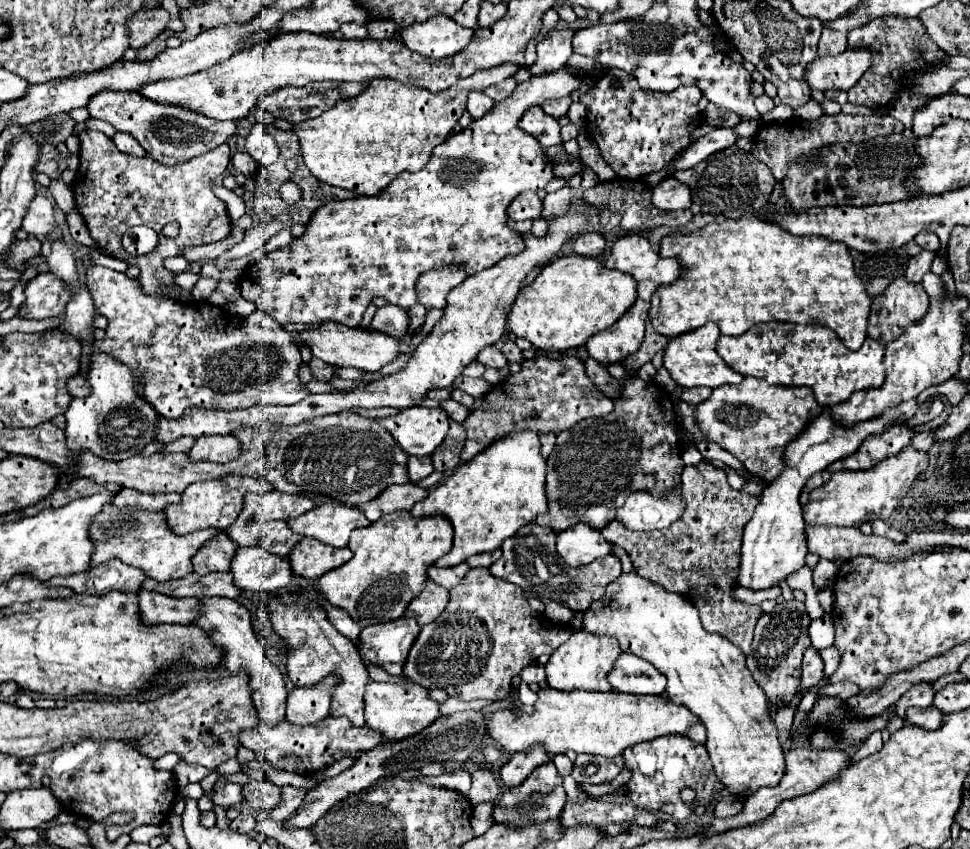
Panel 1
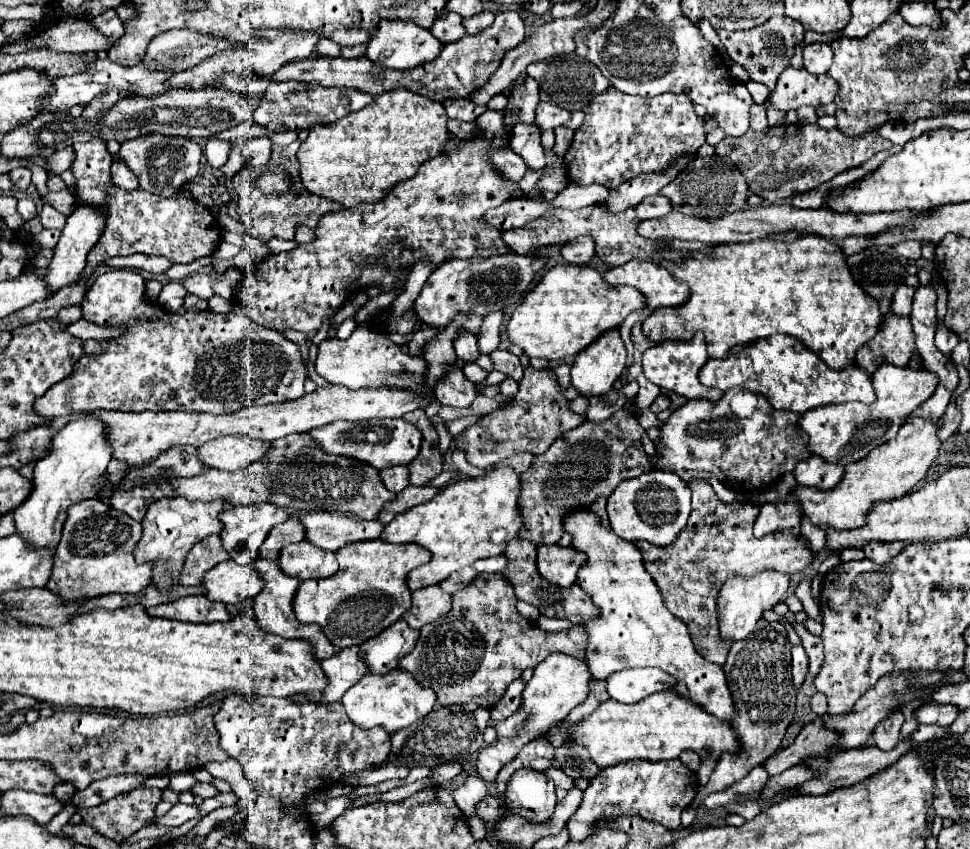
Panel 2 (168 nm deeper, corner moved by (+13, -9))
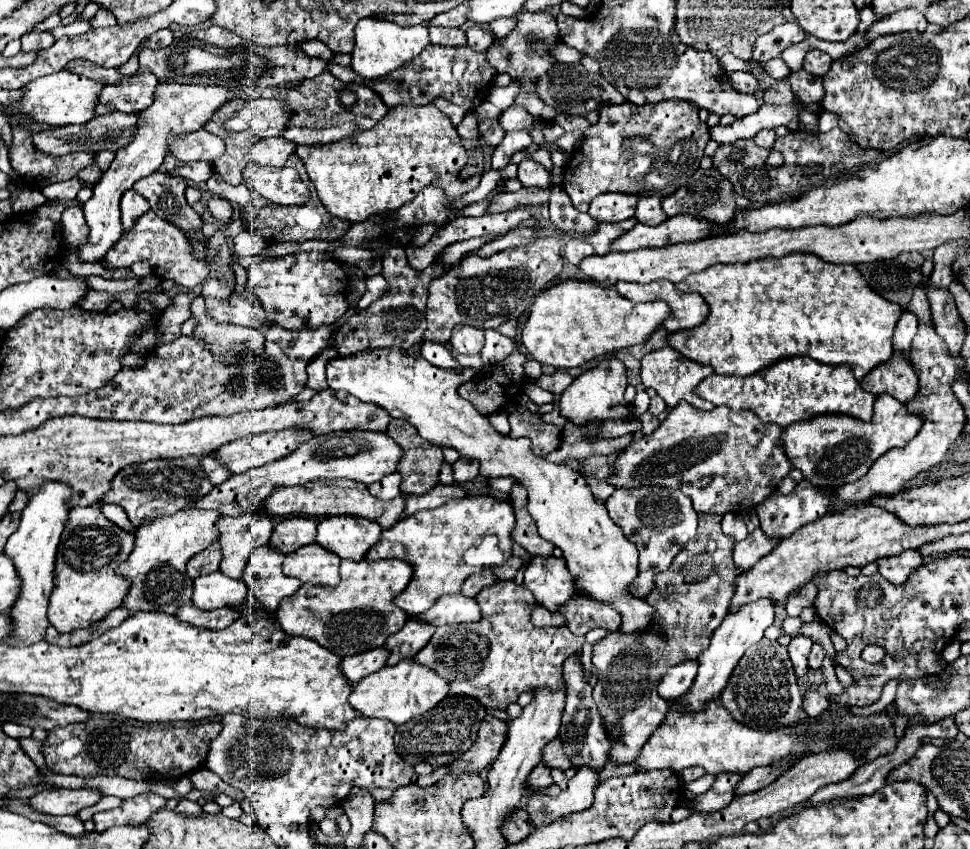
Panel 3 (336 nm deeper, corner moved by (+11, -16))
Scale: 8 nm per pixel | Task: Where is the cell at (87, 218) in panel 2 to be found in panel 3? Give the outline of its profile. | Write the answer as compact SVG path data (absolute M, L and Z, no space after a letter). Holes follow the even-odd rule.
M160 84L154 92L154 102L150 108L140 112L140 122L134 134L132 144L120 148L116 152L114 162L104 172L102 180L94 186L94 196L84 202L84 218L88 224L88 238L84 244L78 246L80 262L98 262L108 248L120 238L122 222L120 222L120 198L122 194L134 186L136 180L156 172L162 166L164 156L168 154L170 146L168 140L172 136L184 136L188 132L200 130L212 114L224 106L228 100L234 100L234 88L222 86L192 86L192 84Z

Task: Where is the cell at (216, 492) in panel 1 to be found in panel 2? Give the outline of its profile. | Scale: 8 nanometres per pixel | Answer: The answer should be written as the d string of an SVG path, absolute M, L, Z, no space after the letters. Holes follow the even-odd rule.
M180 495L154 501L148 507L146 517L142 519L142 537L134 547L134 559L136 563L144 563L144 561L154 563L152 585L156 589L168 591L174 585L180 585L180 571L184 565L184 557L198 541L222 531L218 513L230 507L232 505L224 499L202 503L202 501L188 501L186 497L180 497Z

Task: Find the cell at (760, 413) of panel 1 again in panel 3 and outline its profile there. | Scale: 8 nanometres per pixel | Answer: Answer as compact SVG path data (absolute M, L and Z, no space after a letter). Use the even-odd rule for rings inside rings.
M680 402L668 412L664 422L650 436L634 440L624 448L614 464L616 470L610 484L616 488L638 488L648 484L670 486L690 496L698 514L746 514L754 510L764 498L768 498L776 490L774 486L778 486L778 482L792 470L792 464L788 464L788 456L784 456L784 450L780 448L782 432L784 430L776 428L776 424L764 424L748 410L736 412L732 408L716 406L712 412L702 412L692 408L690 404Z

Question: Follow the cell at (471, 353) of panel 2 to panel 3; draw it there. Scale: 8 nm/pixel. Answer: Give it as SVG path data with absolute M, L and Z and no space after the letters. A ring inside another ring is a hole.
M458 326L452 332L450 344L460 354L478 354L484 346L484 332L472 326Z

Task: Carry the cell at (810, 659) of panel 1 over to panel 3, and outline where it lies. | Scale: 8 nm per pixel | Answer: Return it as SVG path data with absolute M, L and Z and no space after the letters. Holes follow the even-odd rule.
M796 636L788 644L790 660L794 664L794 672L796 672L798 678L808 672L808 654L810 654L810 648L812 648L812 640L806 638L806 636Z

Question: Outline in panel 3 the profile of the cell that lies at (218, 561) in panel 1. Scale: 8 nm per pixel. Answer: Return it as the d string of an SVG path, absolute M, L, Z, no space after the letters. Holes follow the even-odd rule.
M212 542L206 550L202 550L200 554L196 554L196 556L192 556L188 560L188 576L194 580L194 578L198 578L202 574L216 572L220 568L220 562L222 562L220 544Z

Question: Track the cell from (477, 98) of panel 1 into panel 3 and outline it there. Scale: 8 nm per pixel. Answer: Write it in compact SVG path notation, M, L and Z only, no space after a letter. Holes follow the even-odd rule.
M436 100L436 106L440 108L440 112L444 112L450 118L452 126L458 126L464 120L464 116L468 114L464 108L460 108L456 104L450 104L448 100Z

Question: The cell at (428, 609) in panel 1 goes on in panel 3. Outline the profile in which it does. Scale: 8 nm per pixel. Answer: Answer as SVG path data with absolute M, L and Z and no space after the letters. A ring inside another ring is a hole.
M460 594L442 596L424 616L414 616L418 622L426 622L432 626L446 626L446 624L464 624L464 622L478 622L480 608L474 598L466 598Z

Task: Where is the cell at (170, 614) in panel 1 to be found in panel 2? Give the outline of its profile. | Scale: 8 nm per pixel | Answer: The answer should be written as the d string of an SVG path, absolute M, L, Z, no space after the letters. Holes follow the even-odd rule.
M202 595L180 597L180 599L170 601L170 603L148 607L146 611L150 615L156 615L156 617L180 619L180 621L190 621L190 623L216 623L216 621L228 621L230 619L226 605L208 601Z

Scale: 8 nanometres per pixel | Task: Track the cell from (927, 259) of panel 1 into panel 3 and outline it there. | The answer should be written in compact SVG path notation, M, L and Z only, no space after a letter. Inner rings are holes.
M904 310L898 324L896 324L896 328L894 328L894 350L904 350L908 354L910 342L916 334L916 326L918 326L916 314Z

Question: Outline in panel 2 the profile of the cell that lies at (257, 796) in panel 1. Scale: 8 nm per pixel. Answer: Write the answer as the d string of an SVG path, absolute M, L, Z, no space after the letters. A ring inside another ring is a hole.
M198 783L198 785L194 785L192 789L190 789L190 793L194 793L194 795L200 795L202 799L208 799L208 797L214 797L214 795L218 795L218 791L210 785L210 783Z

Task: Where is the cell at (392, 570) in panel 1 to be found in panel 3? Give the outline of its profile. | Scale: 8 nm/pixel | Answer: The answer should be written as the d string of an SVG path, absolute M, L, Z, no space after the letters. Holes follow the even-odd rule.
M342 560L342 580L336 588L302 584L298 592L280 602L276 622L284 632L316 640L340 658L380 648L386 638L396 634L408 620L392 600L408 586L408 580L412 578L410 566L412 564L404 564L404 560Z

